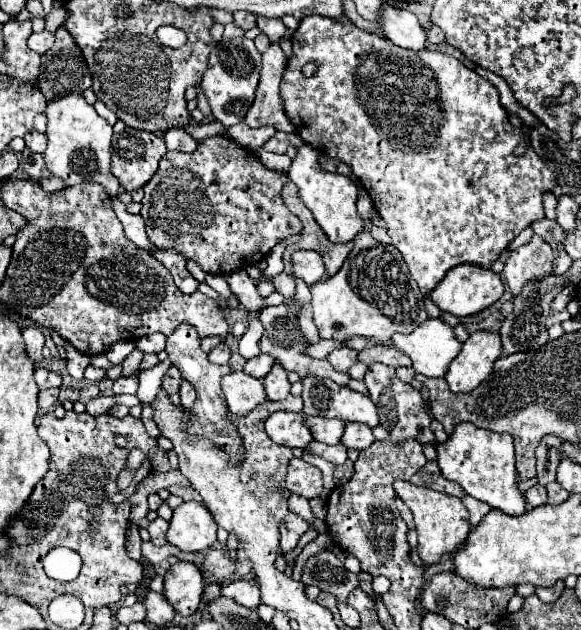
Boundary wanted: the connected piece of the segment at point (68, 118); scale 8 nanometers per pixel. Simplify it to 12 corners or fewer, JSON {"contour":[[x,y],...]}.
{"contour":[[82,95],[50,101],[46,167],[66,187],[124,189],[112,125]]}

